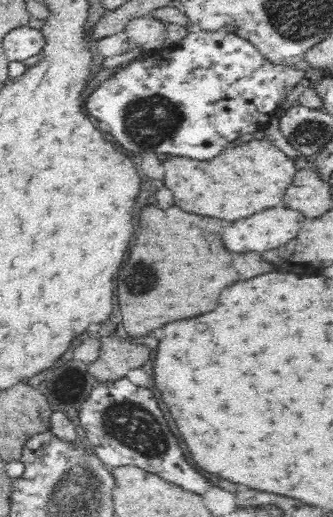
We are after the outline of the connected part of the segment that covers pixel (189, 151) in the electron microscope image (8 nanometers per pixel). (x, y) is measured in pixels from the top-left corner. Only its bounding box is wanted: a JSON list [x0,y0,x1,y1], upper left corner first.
[88,29,309,160]

